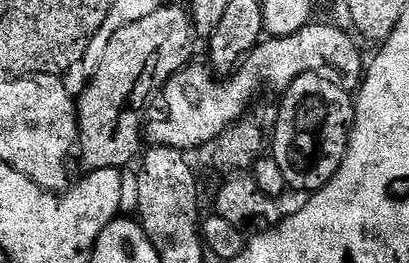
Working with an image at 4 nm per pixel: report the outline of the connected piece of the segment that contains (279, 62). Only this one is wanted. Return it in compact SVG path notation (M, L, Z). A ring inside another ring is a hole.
M317 22L306 24L295 34L261 41L236 71L222 79L215 76L209 65L202 64L187 64L166 83L162 98L170 102L170 109L167 112L151 111L144 125L145 139L151 145L175 148L187 154L193 153L193 148L205 149L228 125L249 111L255 99L253 96L262 87L284 94L292 82L304 73L337 72L334 74L340 79L342 88L349 92L361 87L364 76L364 60L362 64L355 42L342 29Z

